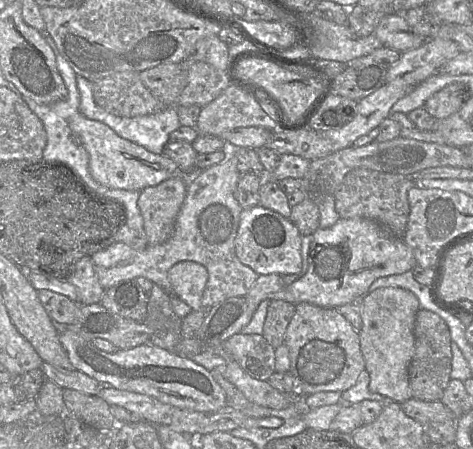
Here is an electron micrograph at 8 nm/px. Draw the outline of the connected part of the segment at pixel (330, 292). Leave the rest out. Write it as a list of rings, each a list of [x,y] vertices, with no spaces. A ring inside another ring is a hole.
[[[340,218],[330,228],[318,228],[313,234],[308,262],[305,276],[270,295],[270,300],[285,300],[294,305],[309,303],[324,308],[338,308],[366,294],[378,278],[403,274],[412,271],[417,265],[412,249],[403,238],[392,235],[378,223],[365,218]]]

